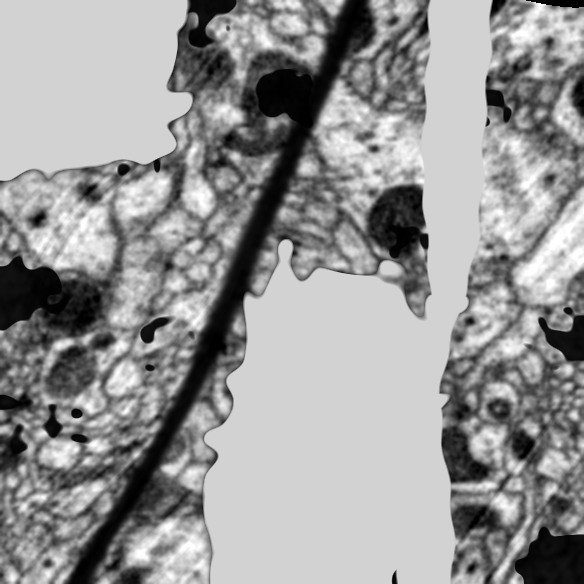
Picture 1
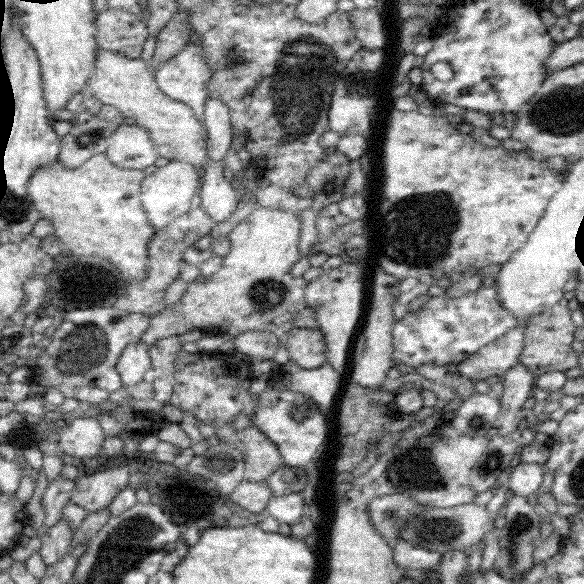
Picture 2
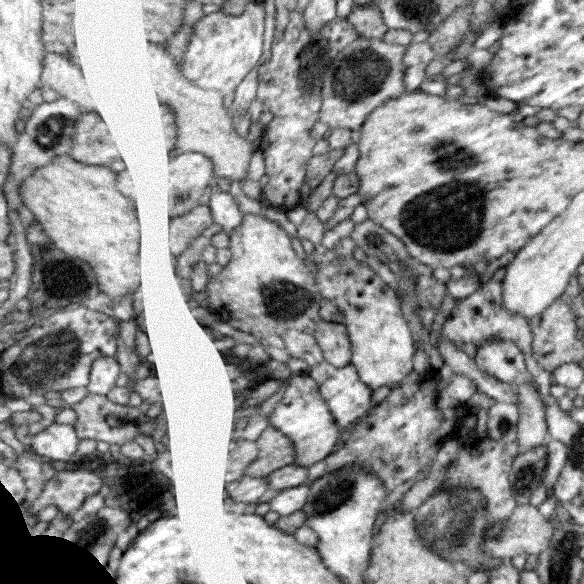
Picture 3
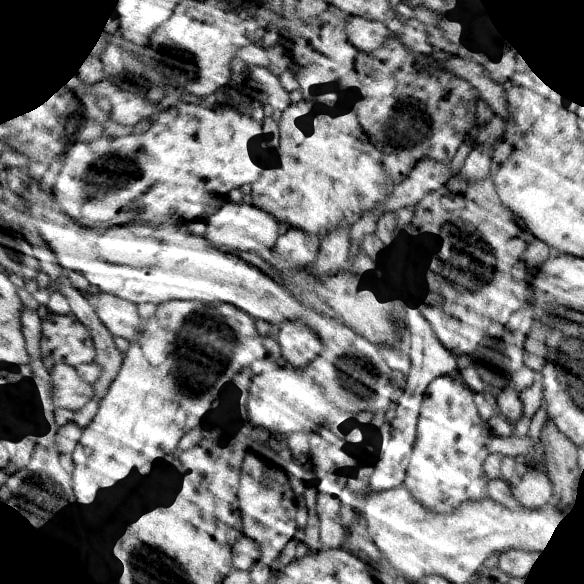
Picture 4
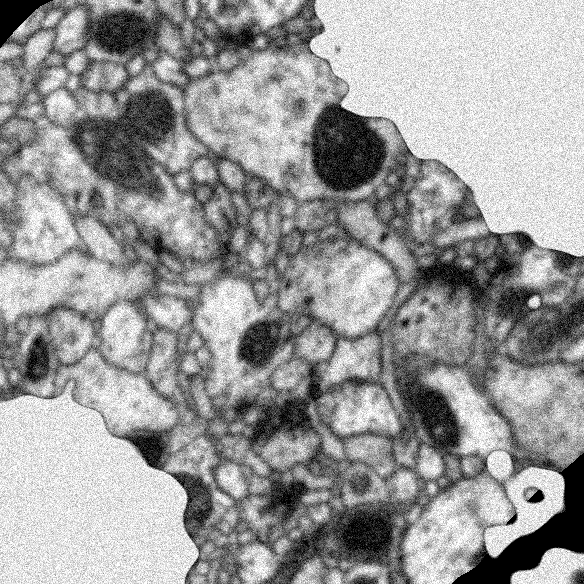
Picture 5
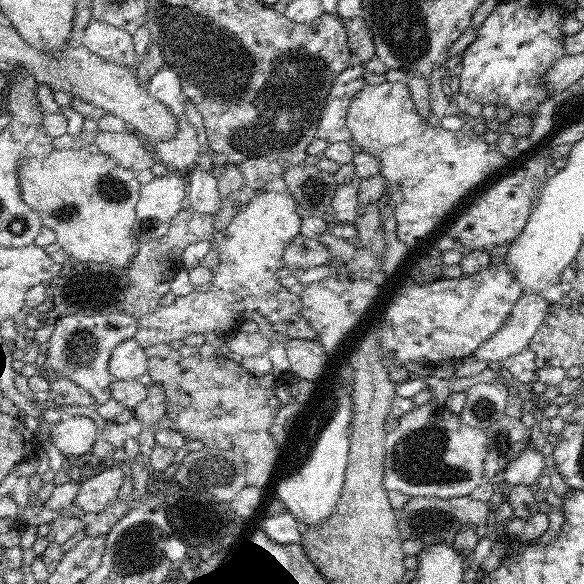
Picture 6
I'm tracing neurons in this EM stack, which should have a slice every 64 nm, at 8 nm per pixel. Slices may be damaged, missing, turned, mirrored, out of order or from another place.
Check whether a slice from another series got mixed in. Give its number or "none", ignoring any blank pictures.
4

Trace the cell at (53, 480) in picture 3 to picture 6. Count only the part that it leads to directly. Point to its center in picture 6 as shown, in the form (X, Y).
(95, 496)

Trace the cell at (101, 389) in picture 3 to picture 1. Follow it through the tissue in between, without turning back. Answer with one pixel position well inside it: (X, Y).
(125, 377)

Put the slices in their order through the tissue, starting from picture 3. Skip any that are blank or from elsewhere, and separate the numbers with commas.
3, 5, 2, 1, 6

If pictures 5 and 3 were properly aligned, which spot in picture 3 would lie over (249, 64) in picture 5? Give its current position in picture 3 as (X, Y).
(468, 110)

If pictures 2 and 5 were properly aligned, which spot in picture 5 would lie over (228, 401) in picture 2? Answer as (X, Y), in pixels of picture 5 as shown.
(309, 435)

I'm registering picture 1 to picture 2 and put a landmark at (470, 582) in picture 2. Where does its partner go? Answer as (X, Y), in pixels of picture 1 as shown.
(510, 568)

